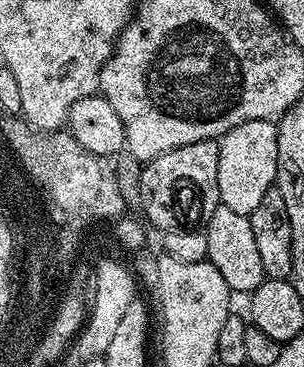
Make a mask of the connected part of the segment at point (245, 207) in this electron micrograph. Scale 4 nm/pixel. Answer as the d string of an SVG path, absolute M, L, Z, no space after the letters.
M248 121L239 123L227 131L219 141L219 195L221 204L239 211L248 217L259 207L263 195L274 188L277 179L277 160L279 159L279 139L277 126L272 121Z

